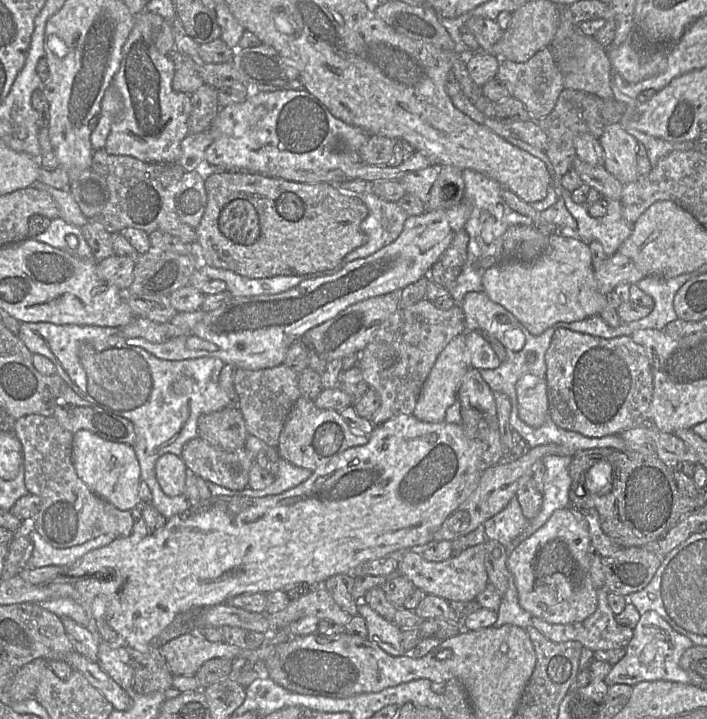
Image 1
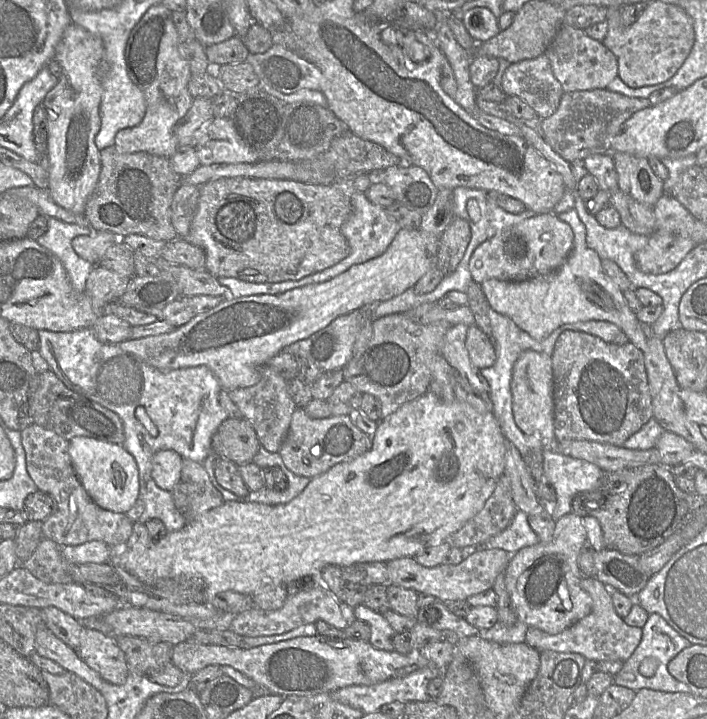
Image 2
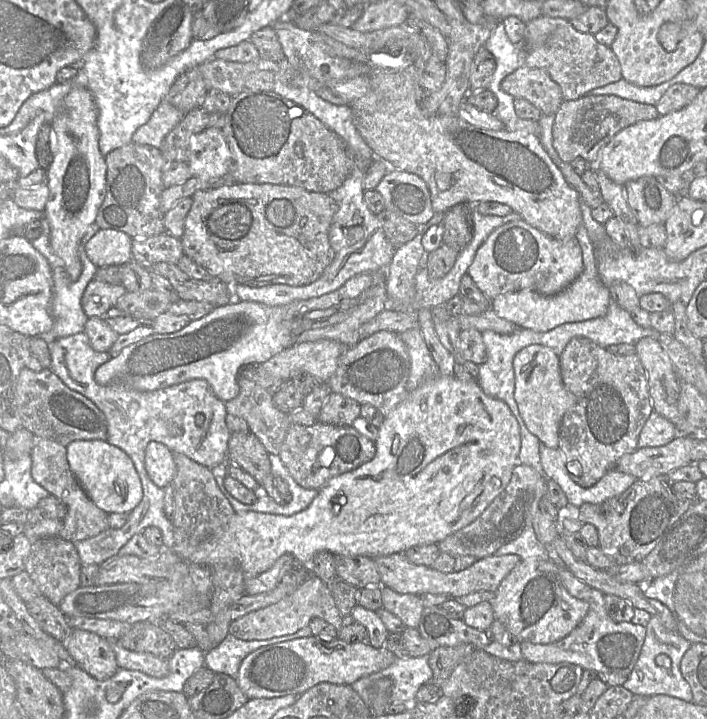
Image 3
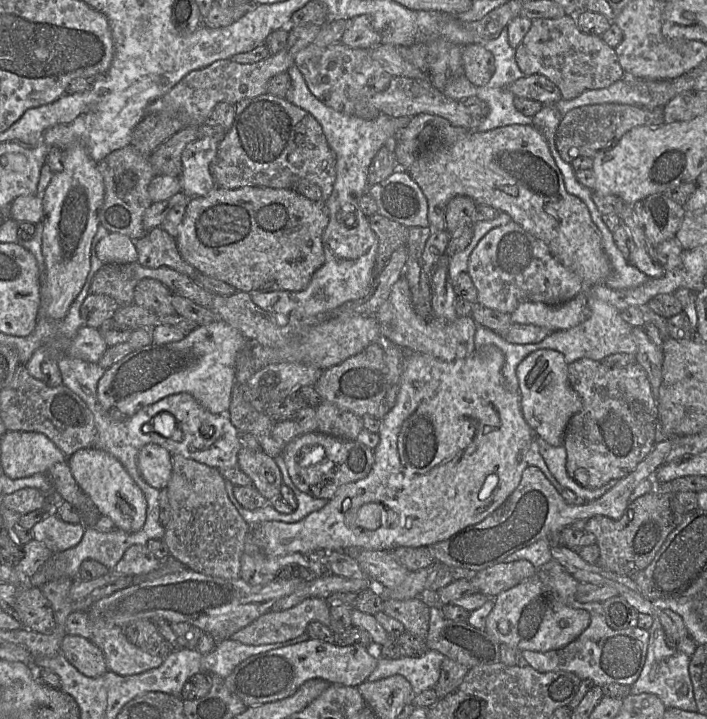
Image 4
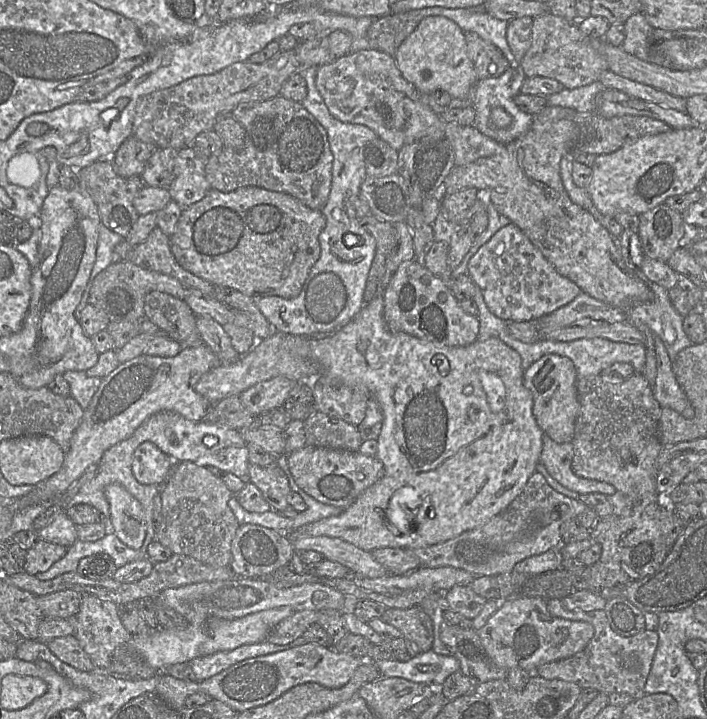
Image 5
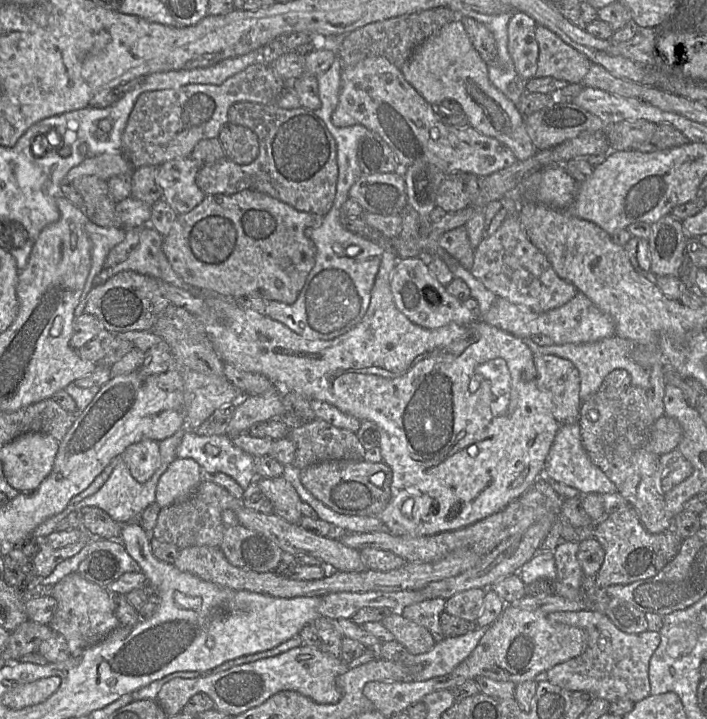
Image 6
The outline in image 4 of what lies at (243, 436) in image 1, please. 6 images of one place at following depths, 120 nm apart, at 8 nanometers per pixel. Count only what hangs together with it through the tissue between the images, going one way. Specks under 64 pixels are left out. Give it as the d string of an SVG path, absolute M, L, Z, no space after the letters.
M242 447L238 453L238 467L268 502L280 496L282 475L271 456L262 450L254 451Z

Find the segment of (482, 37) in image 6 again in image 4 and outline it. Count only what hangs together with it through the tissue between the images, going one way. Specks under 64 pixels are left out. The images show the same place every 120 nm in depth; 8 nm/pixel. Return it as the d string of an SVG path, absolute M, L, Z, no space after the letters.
M469 44L462 48L462 73L477 87L488 83L495 72L493 54L480 44Z

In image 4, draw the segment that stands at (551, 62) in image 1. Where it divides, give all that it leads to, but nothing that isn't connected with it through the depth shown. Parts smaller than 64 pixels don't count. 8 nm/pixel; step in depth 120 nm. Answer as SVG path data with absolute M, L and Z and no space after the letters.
M541 74L524 76L506 87L516 97L541 102L543 105L554 105L561 99L560 89Z

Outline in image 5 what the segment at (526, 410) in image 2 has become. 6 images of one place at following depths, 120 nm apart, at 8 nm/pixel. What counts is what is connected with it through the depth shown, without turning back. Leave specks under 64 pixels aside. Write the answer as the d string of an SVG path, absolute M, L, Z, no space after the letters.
M546 354L524 371L524 385L533 395L533 415L538 426L552 440L561 444L571 442L580 408L577 388L577 372L570 358Z

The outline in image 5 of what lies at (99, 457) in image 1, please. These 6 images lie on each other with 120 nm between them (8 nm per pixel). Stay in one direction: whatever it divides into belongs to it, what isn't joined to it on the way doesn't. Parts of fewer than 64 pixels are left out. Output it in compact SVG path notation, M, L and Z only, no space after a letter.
M110 484L105 490L110 506L107 524L126 546L138 550L146 537L145 513L140 502L119 484Z

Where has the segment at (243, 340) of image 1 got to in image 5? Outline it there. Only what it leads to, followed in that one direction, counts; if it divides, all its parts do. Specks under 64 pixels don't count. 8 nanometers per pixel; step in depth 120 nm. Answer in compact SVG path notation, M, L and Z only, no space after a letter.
M203 343L185 347L174 357L142 354L119 364L103 378L90 405L84 410L61 469L29 494L11 501L11 508L24 509L66 492L86 471L98 465L106 450L129 438L142 423L158 412L176 412L194 422L205 420L212 405L197 393L195 386L202 375L219 364L217 356Z

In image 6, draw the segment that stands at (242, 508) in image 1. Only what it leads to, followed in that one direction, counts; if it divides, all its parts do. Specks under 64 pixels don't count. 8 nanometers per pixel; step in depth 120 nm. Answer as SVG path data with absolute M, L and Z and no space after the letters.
M392 247L383 249L378 273L371 291L368 309L362 320L351 330L331 340L308 340L294 333L282 323L261 315L253 310L238 307L230 298L220 295L204 297L203 311L197 318L204 326L212 347L223 363L231 364L239 370L261 374L284 391L299 393L310 400L327 402L344 413L360 421L369 420L376 424L379 431L379 448L382 462L392 470L391 498L378 518L387 526L393 535L410 537L431 536L442 532L455 531L503 510L512 501L518 499L535 482L541 470L560 424L553 416L552 397L537 385L537 370L534 354L523 339L492 326L478 316L466 325L454 322L437 329L426 329L412 323L396 307L391 292L391 275L398 262Z

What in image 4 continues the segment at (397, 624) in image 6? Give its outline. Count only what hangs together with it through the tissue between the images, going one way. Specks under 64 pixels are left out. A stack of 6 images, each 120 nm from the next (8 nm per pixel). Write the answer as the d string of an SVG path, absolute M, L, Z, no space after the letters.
M419 598L407 600L385 599L382 611L401 622L405 631L425 640L429 629L430 608Z

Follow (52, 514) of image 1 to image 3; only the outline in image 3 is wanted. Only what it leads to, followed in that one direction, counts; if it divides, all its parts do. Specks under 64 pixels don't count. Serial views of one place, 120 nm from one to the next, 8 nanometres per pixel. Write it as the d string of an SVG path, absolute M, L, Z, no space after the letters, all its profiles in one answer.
M36 438L30 457L32 461L31 475L34 481L67 507L67 514L62 520L63 527L58 537L75 543L94 537L109 528L108 514L92 502L72 473L65 446L50 439Z

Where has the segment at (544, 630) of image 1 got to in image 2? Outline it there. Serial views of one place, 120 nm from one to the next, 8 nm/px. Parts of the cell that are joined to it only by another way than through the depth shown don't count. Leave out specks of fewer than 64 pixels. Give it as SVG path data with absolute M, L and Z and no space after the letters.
M596 577L582 578L580 585L592 598L592 611L569 628L555 635L528 627L525 642L538 652L544 650L573 652L594 661L619 660L625 662L640 644L642 628L629 626L618 616L612 603L612 591Z

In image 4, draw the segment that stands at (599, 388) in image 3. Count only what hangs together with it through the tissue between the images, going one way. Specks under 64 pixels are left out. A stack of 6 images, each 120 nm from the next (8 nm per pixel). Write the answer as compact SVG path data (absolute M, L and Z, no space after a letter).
M581 358L568 364L568 379L583 402L581 410L570 418L565 430L563 446L567 452L568 475L588 489L600 488L611 480L626 477L658 442L657 401L645 370L638 363L610 368L600 361Z

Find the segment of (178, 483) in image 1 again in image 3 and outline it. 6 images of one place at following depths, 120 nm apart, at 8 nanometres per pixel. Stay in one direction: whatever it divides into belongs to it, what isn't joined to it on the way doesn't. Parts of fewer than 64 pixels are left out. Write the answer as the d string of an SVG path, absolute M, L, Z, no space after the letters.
M150 442L145 450L145 468L151 481L164 489L176 474L173 452L162 443Z

